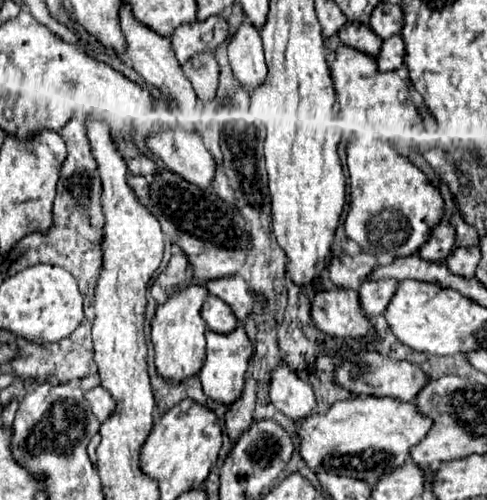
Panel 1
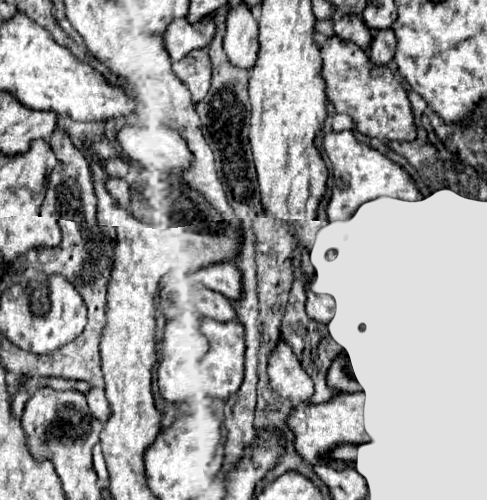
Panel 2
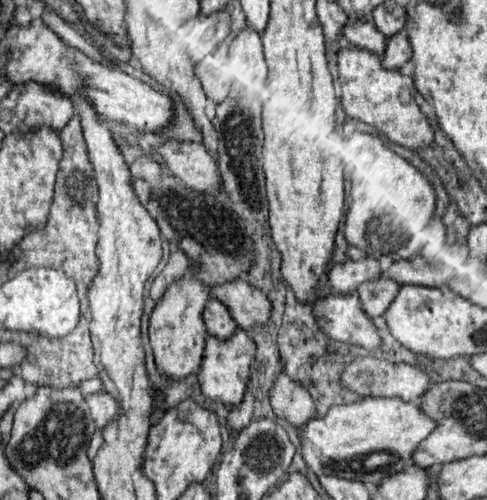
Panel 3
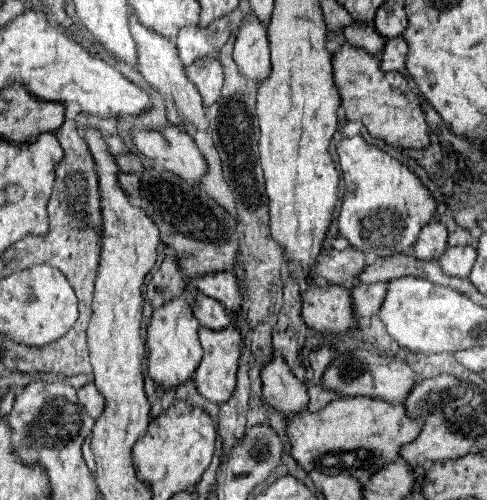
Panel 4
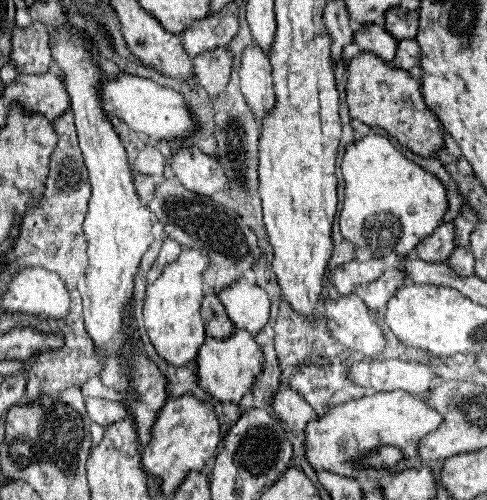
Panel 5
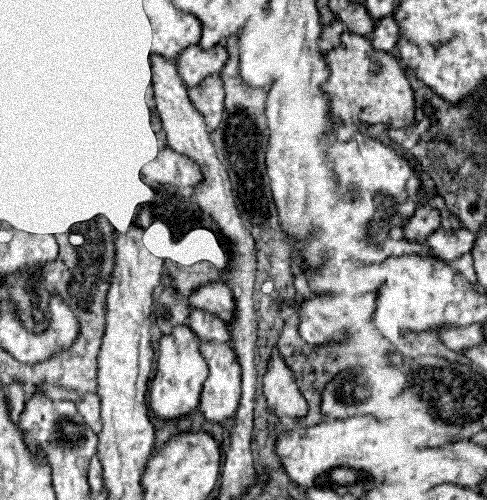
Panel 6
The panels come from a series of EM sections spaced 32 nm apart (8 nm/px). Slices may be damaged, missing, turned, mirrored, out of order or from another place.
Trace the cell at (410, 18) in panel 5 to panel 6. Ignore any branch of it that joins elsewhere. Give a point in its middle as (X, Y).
(384, 0)

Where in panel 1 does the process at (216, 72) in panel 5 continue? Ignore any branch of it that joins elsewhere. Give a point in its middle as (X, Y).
(202, 70)

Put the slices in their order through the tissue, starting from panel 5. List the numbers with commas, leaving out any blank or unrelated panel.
5, 3, 1, 4, 2, 6

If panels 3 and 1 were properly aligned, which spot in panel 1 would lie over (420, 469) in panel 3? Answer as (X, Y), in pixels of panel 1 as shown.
(422, 467)

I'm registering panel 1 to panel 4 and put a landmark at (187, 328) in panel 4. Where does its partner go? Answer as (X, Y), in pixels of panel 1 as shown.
(193, 329)

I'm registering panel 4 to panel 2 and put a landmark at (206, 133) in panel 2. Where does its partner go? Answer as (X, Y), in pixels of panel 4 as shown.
(216, 139)

